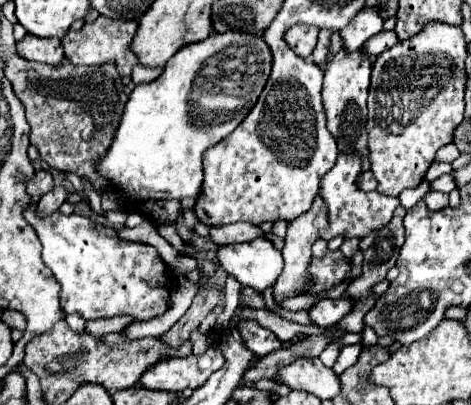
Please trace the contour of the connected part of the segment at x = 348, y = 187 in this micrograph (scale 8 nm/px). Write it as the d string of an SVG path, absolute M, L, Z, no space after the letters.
M342 153L336 161L336 165L324 175L320 183L320 195L328 205L328 217L330 217L330 227L320 233L322 239L330 241L332 237L366 237L374 229L382 229L390 219L394 209L400 205L396 197L386 197L378 191L364 193L356 189L354 181L362 169L362 163L358 163L358 155L354 153Z

